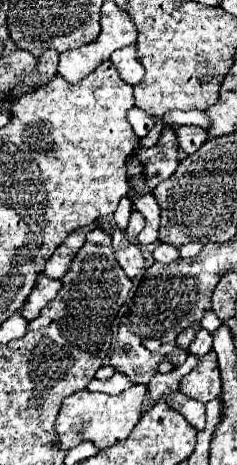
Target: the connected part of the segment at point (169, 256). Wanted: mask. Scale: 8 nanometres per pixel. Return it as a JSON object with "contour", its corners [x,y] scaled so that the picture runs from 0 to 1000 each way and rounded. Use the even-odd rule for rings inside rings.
{"contour":[[[671,523],[646,535],[646,557],[671,561],[671,566],[730,566],[747,553],[755,553],[755,544],[747,544],[747,531],[730,531],[730,527]]]}

